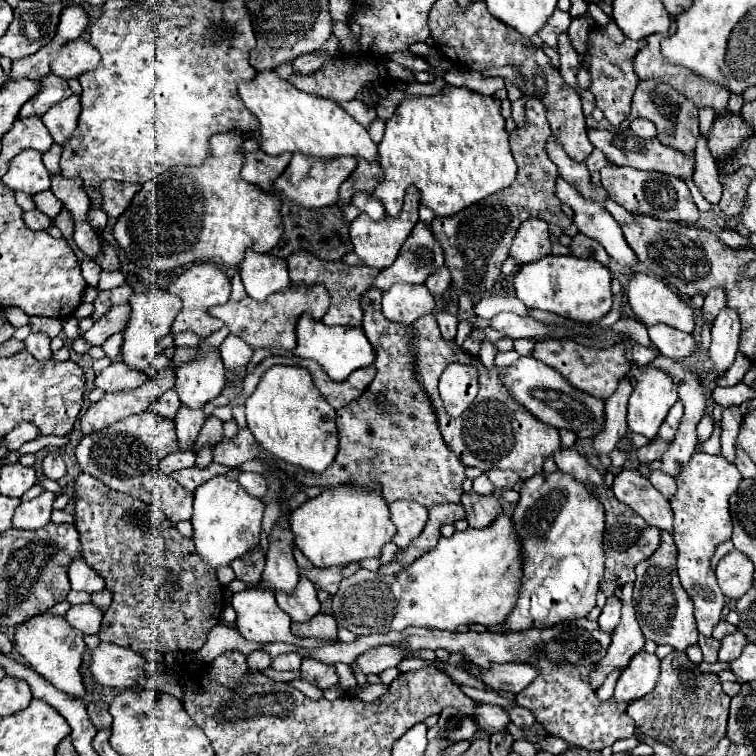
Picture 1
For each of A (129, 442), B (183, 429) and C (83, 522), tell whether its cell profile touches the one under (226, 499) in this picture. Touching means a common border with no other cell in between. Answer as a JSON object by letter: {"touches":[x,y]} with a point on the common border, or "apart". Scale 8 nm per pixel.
{"A":{"touches":[192,506]},"B":"apart","C":{"touches":[200,555]}}

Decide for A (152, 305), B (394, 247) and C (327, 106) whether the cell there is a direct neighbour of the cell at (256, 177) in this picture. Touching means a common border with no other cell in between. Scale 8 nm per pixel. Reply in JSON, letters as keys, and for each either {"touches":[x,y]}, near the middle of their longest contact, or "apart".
{"A":"apart","B":"apart","C":{"touches":[275,155]}}

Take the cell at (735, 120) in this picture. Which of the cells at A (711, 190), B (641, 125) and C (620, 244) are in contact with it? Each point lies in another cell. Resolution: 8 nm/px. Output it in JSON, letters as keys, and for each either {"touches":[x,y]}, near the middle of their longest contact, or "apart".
{"A":{"touches":[709,150]},"B":"apart","C":"apart"}

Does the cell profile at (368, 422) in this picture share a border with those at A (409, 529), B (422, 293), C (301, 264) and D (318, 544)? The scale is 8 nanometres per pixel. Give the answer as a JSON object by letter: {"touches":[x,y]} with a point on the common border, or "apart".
{"A":{"touches":[412,500]},"B":{"touches":[387,317]},"C":{"touches":[361,306]},"D":{"touches":[362,486]}}

